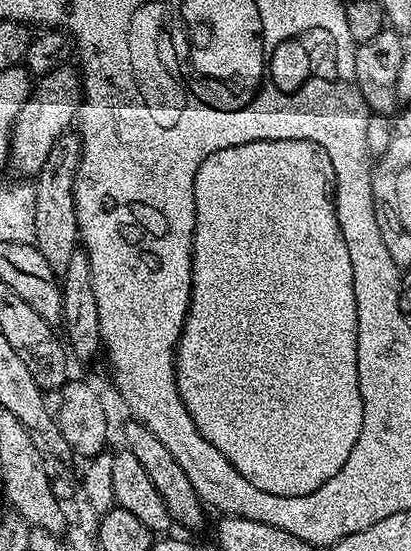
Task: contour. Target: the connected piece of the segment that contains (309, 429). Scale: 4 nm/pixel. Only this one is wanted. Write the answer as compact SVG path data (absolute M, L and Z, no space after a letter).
M258 140L257 142L237 142L230 148L216 150L198 168L194 174L194 202L193 210L196 212L196 227L192 233L192 295L188 305L188 319L184 321L184 327L180 333L180 342L176 345L176 392L182 400L186 413L191 416L192 422L198 428L201 438L208 441L208 445L218 448L222 452L225 462L229 462L232 468L240 474L241 478L250 480L254 488L262 488L264 494L274 496L306 496L313 494L322 484L336 478L338 472L342 472L342 464L352 455L354 444L359 440L362 432L362 416L364 405L362 404L362 392L360 391L360 318L357 315L354 300L354 266L352 253L346 248L344 229L341 228L336 215L336 166L330 164L330 156L323 150L318 142L310 140Z

